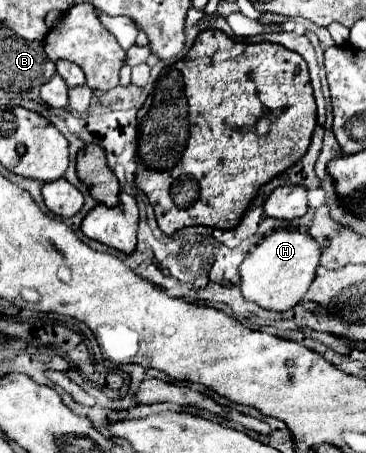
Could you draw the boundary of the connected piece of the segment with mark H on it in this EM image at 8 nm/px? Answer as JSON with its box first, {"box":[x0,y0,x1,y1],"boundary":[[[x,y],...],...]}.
{"box":[240,229,320,311],"boundary":[[[286,229],[274,231],[272,235],[264,237],[260,247],[256,245],[256,249],[244,257],[240,265],[240,291],[244,299],[256,303],[262,309],[288,311],[302,301],[314,279],[318,261],[320,247],[308,233]]]}

